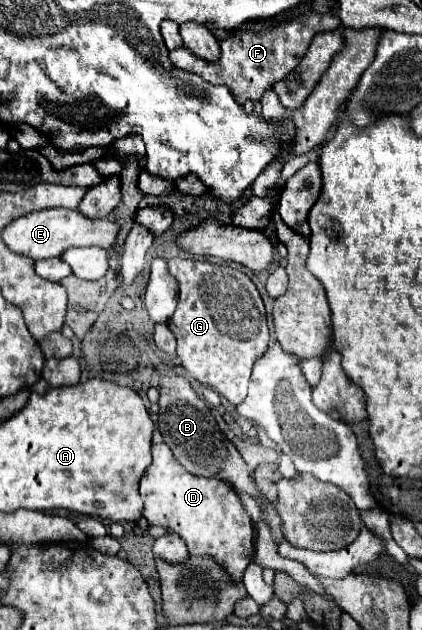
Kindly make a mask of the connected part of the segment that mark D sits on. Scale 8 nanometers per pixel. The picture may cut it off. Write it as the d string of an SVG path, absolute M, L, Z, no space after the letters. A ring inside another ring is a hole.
M153 443L151 451L153 463L139 483L139 493L145 503L143 517L149 525L165 525L169 533L181 535L191 555L213 555L229 571L233 581L241 581L255 551L255 531L235 489L225 481L197 477L185 471L167 443Z

